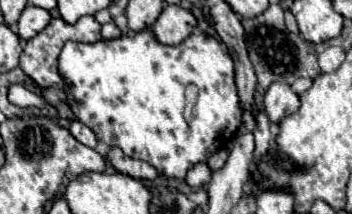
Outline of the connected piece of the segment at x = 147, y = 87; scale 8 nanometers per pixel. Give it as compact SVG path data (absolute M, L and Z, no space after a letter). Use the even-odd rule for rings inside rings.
M151 30L121 36L111 42L67 42L59 56L59 70L69 84L69 106L73 114L87 124L101 142L119 146L127 156L149 162L159 174L169 178L185 178L189 168L207 162L211 154L231 142L243 114L243 104L239 102L235 86L235 66L227 46L203 32L191 34L179 46L159 44ZM189 84L197 86L197 98L191 106L187 106L185 98Z

